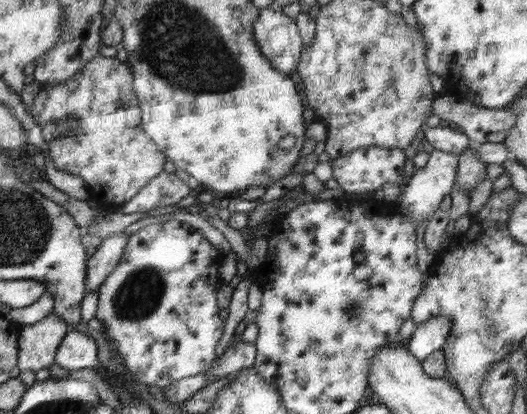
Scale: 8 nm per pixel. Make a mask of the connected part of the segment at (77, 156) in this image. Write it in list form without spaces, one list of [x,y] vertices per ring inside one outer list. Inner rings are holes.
[[[99,52],[91,62],[85,64],[85,68],[75,73],[73,79],[54,85],[43,84],[35,96],[31,116],[42,128],[43,138],[49,146],[49,156],[56,168],[83,178],[90,193],[89,200],[97,200],[101,206],[121,206],[129,202],[141,188],[163,172],[166,154],[159,150],[141,128],[141,109],[131,86],[131,70],[126,62],[119,62],[116,57],[105,58]],[[67,118],[77,120],[75,134],[55,138],[57,122],[65,121]]]

